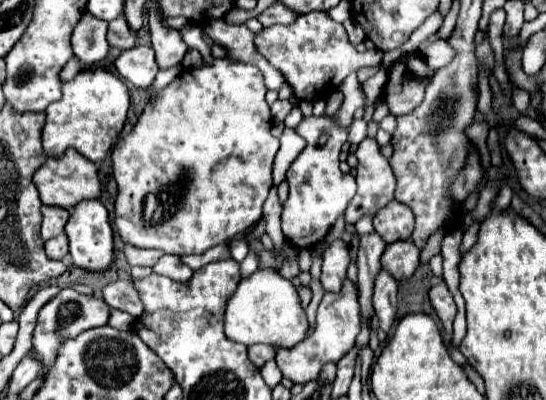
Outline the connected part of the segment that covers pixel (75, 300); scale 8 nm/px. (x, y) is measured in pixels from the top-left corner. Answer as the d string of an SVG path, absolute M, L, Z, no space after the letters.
M65 288L57 296L53 296L49 300L49 304L45 304L41 308L37 328L35 328L35 334L33 334L33 350L37 352L39 360L43 362L43 368L47 370L55 362L59 346L61 346L61 342L65 338L75 338L77 334L81 334L81 332L85 332L89 328L105 326L107 320L109 320L109 310L111 308L105 304L103 298L79 294L73 288Z

